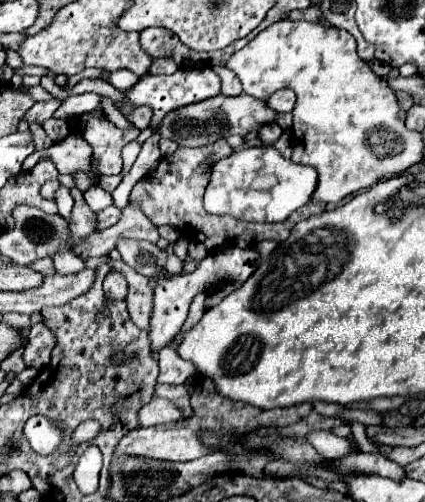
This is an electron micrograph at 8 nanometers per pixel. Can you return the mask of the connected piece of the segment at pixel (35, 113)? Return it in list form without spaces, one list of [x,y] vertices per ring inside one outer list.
[[[49,99],[49,101],[45,101],[45,103],[35,103],[35,105],[25,113],[25,121],[27,121],[27,123],[29,123],[29,121],[39,121],[39,123],[43,123],[45,119],[53,117],[53,113],[59,109],[59,105],[61,105],[61,99]]]

